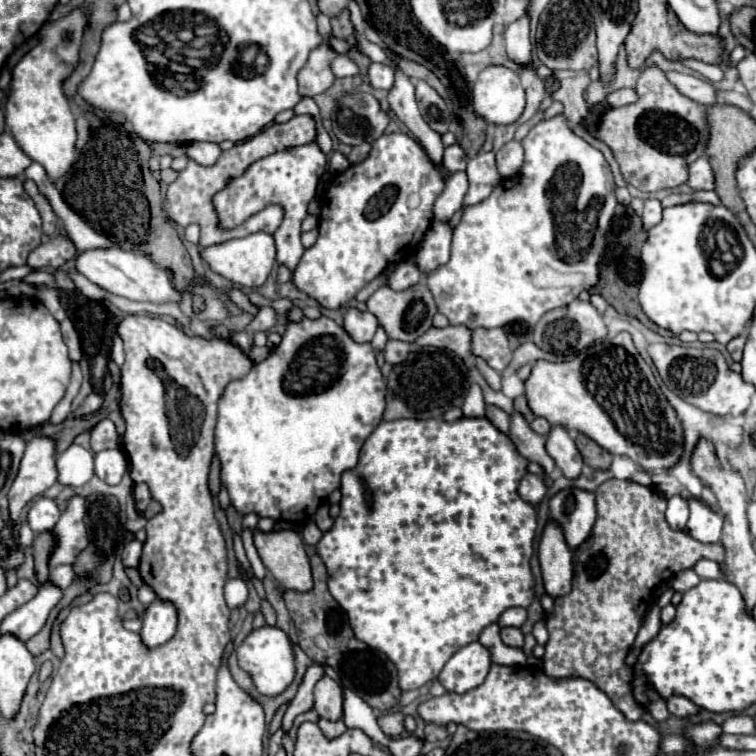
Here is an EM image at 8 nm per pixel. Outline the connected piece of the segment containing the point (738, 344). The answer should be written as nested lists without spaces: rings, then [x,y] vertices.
[[[741,334],[741,336],[735,336],[735,338],[727,344],[727,352],[731,354],[731,358],[733,358],[735,362],[741,360],[741,352],[743,352],[743,344],[745,344],[745,340],[747,340],[747,336]]]

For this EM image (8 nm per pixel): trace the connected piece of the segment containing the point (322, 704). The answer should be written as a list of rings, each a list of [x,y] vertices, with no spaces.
[[[323,676],[315,684],[315,710],[321,718],[327,720],[339,720],[343,716],[343,698],[341,698],[341,686],[329,678]]]

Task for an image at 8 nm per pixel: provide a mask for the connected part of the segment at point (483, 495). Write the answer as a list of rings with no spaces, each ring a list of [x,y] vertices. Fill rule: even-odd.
[[[459,418],[455,422],[443,422],[443,420],[393,420],[393,422],[381,422],[371,436],[365,440],[359,456],[359,464],[353,470],[347,470],[341,480],[341,514],[335,518],[335,526],[323,534],[319,540],[317,554],[325,562],[329,580],[329,592],[339,602],[339,606],[347,612],[349,624],[355,632],[355,636],[361,642],[367,642],[367,646],[387,654],[387,658],[395,664],[399,672],[399,686],[403,690],[413,690],[419,686],[425,686],[427,682],[435,680],[443,666],[449,662],[451,654],[459,650],[459,646],[467,646],[477,640],[479,632],[497,622],[499,614],[505,608],[521,606],[529,608],[535,598],[535,578],[529,566],[531,554],[533,554],[533,538],[537,530],[537,514],[535,508],[521,500],[517,494],[519,480],[527,472],[527,460],[515,450],[515,444],[501,434],[487,418]],[[365,480],[367,488],[373,494],[373,508],[365,504],[365,486],[361,482]]]

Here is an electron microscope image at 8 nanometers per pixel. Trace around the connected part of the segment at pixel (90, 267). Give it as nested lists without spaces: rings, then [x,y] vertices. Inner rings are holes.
[[[117,246],[113,248],[95,248],[95,250],[85,250],[75,256],[75,268],[81,272],[85,278],[101,286],[103,290],[129,298],[129,300],[139,300],[139,302],[179,302],[181,294],[173,290],[171,280],[165,270],[157,268],[151,258],[145,254],[137,252],[127,252]]]

